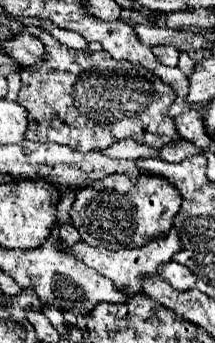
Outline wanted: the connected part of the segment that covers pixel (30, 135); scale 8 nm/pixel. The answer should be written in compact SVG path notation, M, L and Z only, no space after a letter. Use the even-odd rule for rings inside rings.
M27 26L27 32L43 38L45 48L49 50L45 62L39 62L37 66L25 68L21 72L23 84L17 102L25 106L29 112L29 126L25 132L27 140L63 144L81 154L87 154L95 148L109 148L111 144L125 138L133 138L135 142L155 150L179 140L173 126L173 118L167 116L167 108L175 102L175 92L169 86L165 86L159 78L153 78L149 70L145 70L143 66L129 66L127 62L117 62L105 50L87 54L67 48L61 42L57 42L49 32L35 26Z

